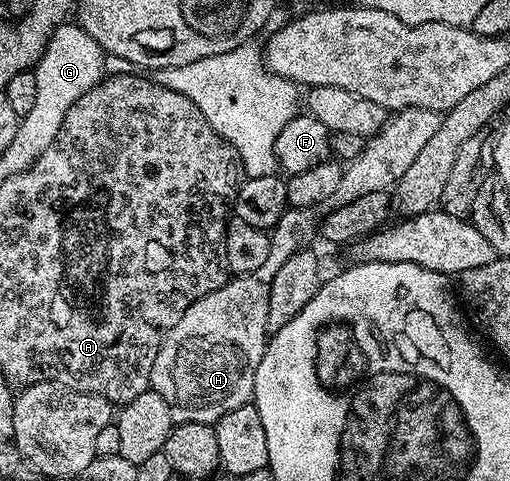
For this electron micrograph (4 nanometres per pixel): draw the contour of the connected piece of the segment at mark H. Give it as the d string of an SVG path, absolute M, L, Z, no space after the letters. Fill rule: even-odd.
M403 108L395 111L393 115L386 121L386 125L382 127L374 136L369 137L365 141L362 151L352 158L342 169L342 177L336 186L335 192L328 194L328 198L324 198L324 202L313 204L311 208L292 208L287 207L285 214L280 218L280 222L270 232L270 245L268 246L268 259L264 261L264 266L260 266L260 270L252 270L243 276L234 276L227 279L226 285L220 290L212 290L212 294L204 294L204 298L200 298L196 302L192 302L192 306L188 306L188 310L184 310L184 314L180 318L180 322L176 322L176 326L170 328L170 332L162 340L160 350L156 354L156 362L152 362L152 374L150 375L150 388L156 394L160 394L160 398L164 398L167 403L170 417L175 422L187 424L188 422L200 422L201 424L215 425L224 414L228 414L228 410L236 410L236 406L244 406L251 403L254 394L254 379L256 378L256 366L260 366L260 358L266 349L268 333L266 331L266 322L268 320L268 294L272 290L272 278L276 278L276 273L280 271L280 266L284 266L284 262L288 262L288 258L292 258L292 254L297 252L305 252L311 247L310 244L320 236L322 220L328 214L332 214L332 210L336 210L340 206L348 206L348 202L356 202L356 198L361 198L364 194L372 194L373 192L385 192L393 189L397 185L400 178L404 178L404 170L408 170L408 166L412 166L412 162L416 162L416 157L420 155L420 149L432 139L432 134L436 134L436 130L440 130L440 122L442 116L437 112L428 110L427 108Z

